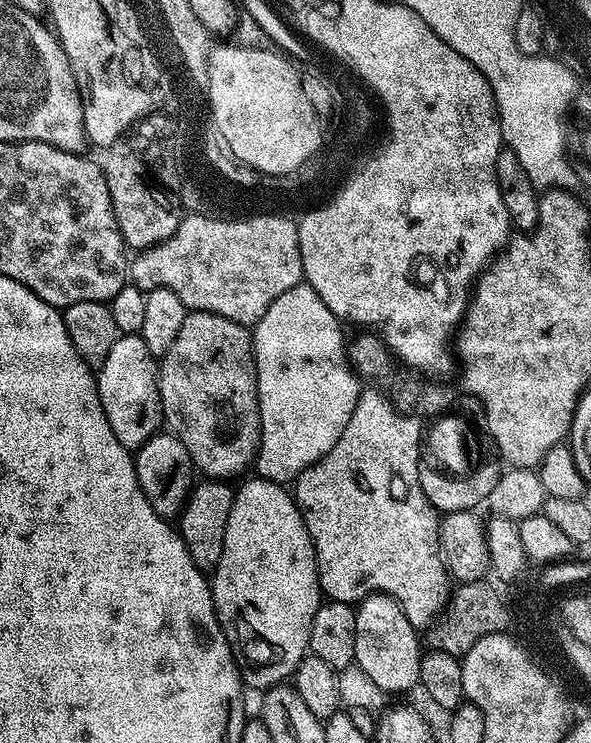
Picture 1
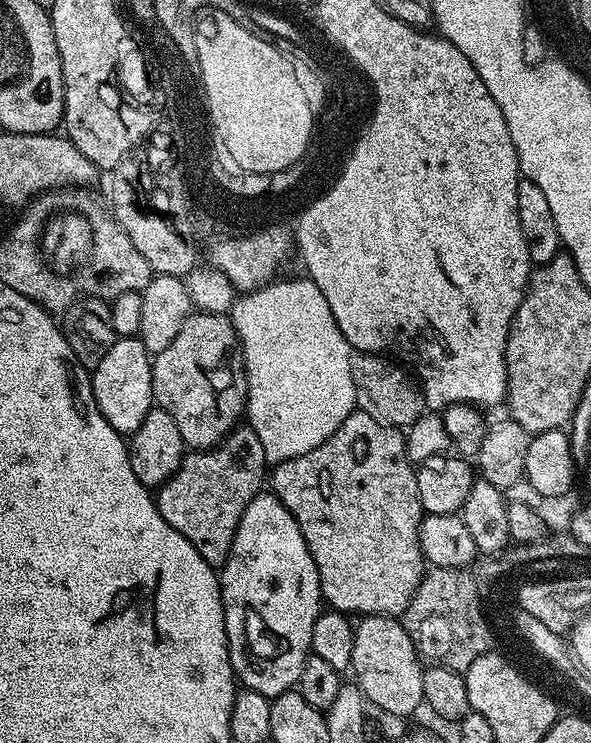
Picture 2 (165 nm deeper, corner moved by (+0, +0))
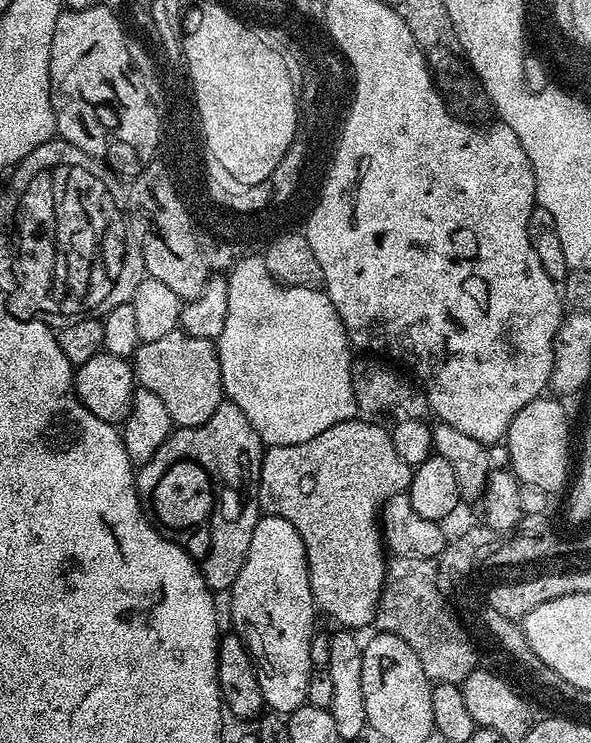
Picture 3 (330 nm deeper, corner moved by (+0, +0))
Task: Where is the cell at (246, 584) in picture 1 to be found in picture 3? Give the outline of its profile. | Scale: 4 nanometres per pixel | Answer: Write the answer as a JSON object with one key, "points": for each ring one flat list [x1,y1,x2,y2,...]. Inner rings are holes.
{"points":[[261,515,258,526,250,538,250,550,246,550,246,562,242,562,242,574,230,590,232,596,231,631,244,639,244,645,256,663,258,682,262,686,264,703,273,713,287,714,308,703,308,687,314,671,310,658,310,646,318,617,316,603,312,600,308,559,302,538,290,522,281,516]]}

